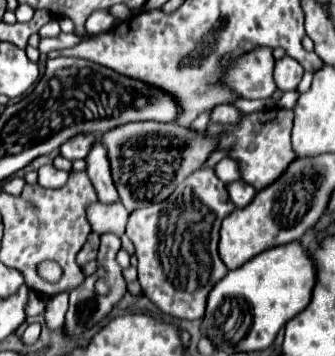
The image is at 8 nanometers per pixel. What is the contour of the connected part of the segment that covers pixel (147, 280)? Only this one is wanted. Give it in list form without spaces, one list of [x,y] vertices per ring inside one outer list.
[[[202,168],[174,190],[170,198],[166,198],[160,204],[152,204],[146,208],[138,208],[130,214],[126,224],[126,234],[132,240],[138,256],[138,282],[144,290],[144,294],[166,314],[178,320],[196,320],[202,318],[206,312],[206,298],[210,290],[220,282],[228,268],[218,256],[218,230],[224,220],[236,206],[232,204],[226,184],[214,174],[214,168]]]

